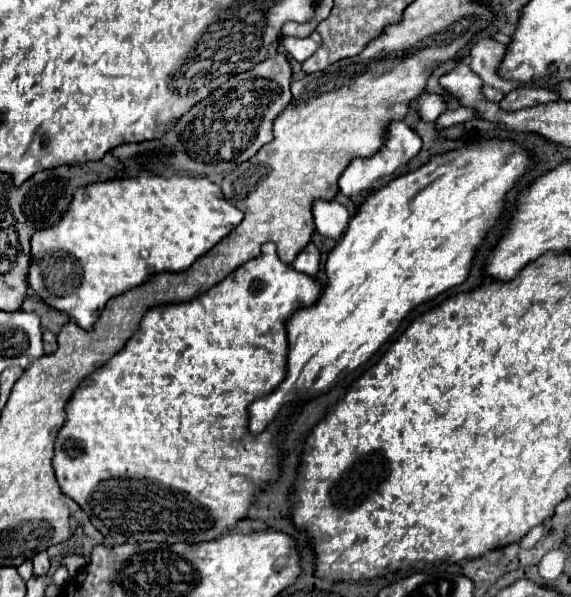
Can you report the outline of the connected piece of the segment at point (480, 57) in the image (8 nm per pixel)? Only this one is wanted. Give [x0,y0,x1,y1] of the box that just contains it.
[470,38,518,94]

